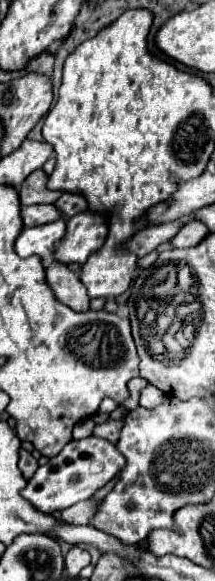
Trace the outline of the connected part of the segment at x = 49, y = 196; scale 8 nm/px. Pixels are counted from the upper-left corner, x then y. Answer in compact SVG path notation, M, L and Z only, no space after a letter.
M37 169L25 179L25 183L21 183L21 187L17 189L21 205L41 205L41 203L51 205L61 197L61 191L49 191L45 187L43 177L47 177L43 169Z

